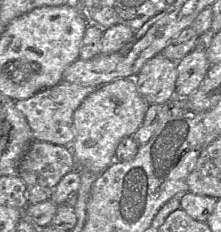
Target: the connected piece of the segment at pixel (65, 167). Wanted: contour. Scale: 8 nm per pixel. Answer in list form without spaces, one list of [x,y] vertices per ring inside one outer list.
[[[33,140],[17,172],[26,184],[28,204],[49,200],[61,178],[73,170],[76,166],[70,147]]]

